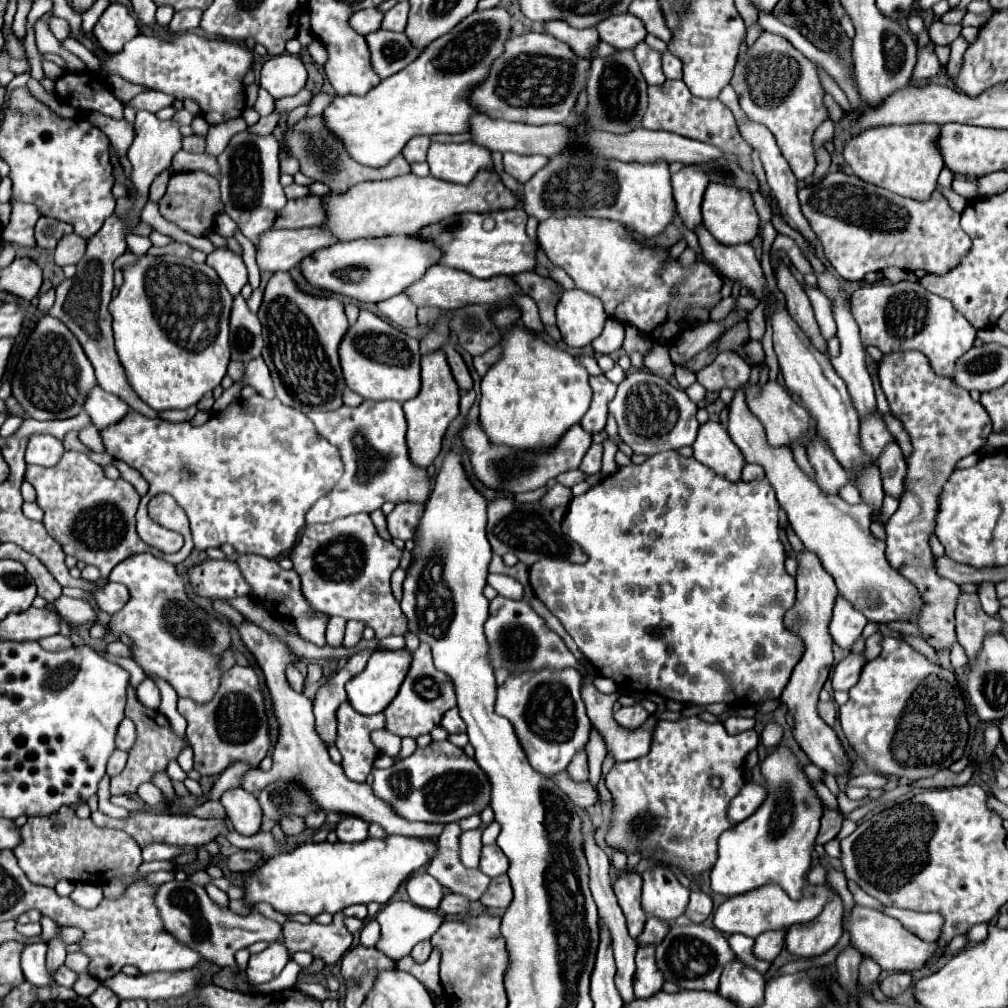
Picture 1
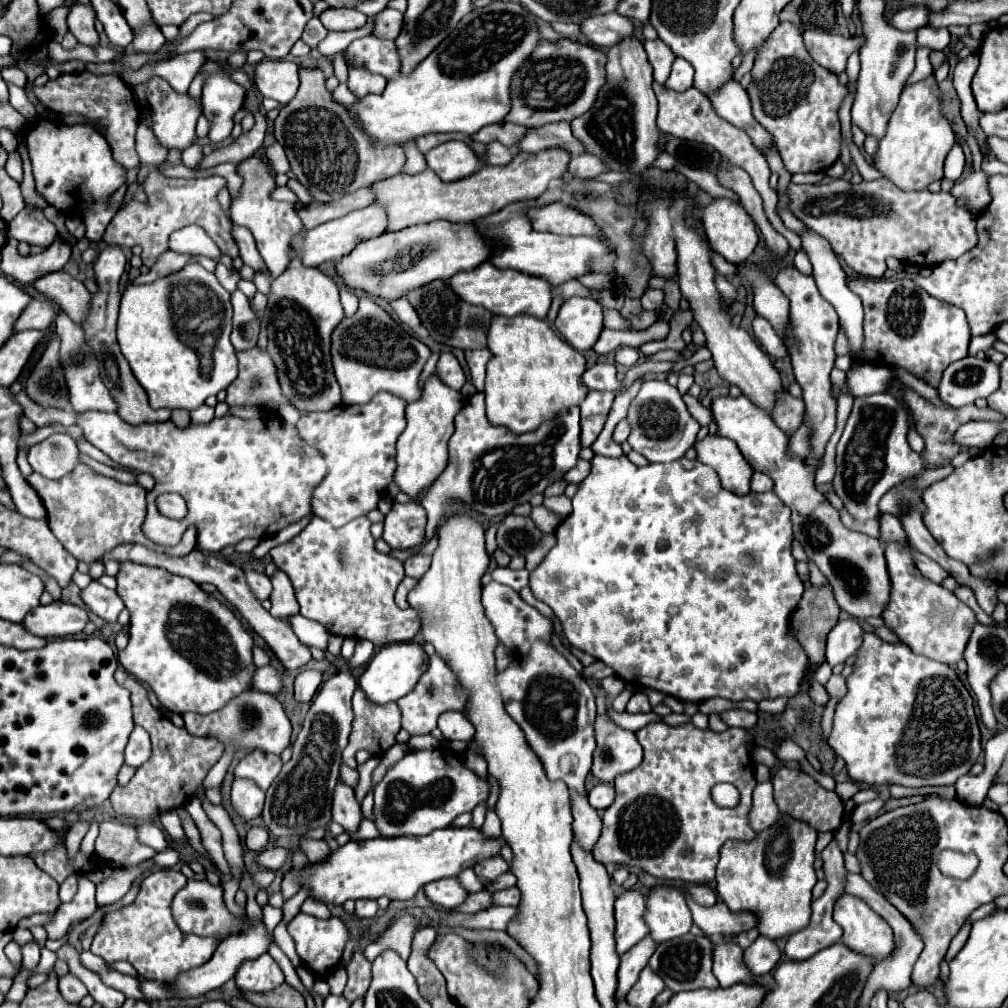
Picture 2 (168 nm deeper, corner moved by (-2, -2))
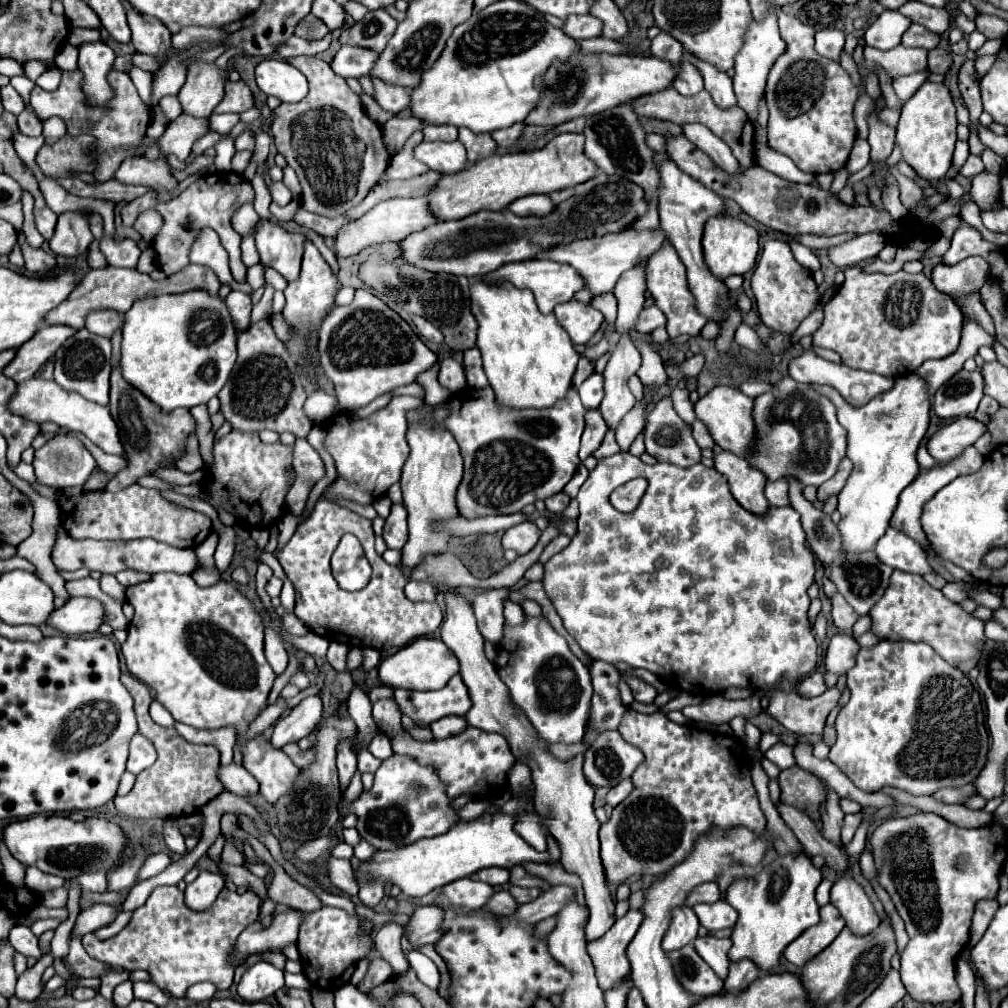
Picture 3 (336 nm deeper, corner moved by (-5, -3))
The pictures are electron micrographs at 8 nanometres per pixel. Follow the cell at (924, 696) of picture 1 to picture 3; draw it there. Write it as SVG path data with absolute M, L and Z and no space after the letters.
M880 640L874 648L856 654L856 666L846 674L850 700L836 716L838 740L830 748L830 760L864 792L896 786L910 794L934 794L940 788L958 788L974 782L986 764L990 750L984 726L982 698L970 678L942 660L926 642Z

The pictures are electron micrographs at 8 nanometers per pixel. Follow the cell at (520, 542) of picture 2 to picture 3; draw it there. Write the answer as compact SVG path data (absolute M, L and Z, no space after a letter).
M524 522L524 524L518 524L510 530L506 530L506 534L502 538L502 548L504 550L512 548L518 554L528 554L536 546L538 538L540 538L540 530L536 528L536 524Z

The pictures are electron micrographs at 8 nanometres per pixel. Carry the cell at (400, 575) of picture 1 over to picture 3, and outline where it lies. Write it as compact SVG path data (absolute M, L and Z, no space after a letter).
M410 580L406 584L406 598L412 602L434 602L436 598L436 588L430 582L416 582Z

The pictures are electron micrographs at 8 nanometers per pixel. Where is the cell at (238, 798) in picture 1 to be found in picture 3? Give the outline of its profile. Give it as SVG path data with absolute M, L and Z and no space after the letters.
M230 762L228 766L218 766L218 780L222 782L224 790L244 796L244 798L252 798L258 794L258 782L256 778L242 766L236 762Z

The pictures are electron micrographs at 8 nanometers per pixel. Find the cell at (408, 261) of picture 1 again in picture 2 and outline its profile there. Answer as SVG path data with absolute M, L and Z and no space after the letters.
M433 221L367 239L355 251L335 261L335 269L347 287L393 301L435 279L447 279L457 271L475 269L483 261L487 261L487 247L483 247L483 239L475 235L471 223Z

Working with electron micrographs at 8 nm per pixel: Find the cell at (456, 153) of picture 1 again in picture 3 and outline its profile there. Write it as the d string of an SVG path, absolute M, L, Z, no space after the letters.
M422 140L414 148L414 158L424 162L430 170L442 174L456 174L466 166L466 150L456 142L426 142Z

